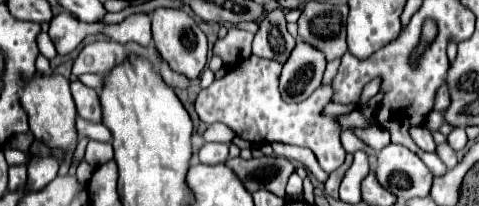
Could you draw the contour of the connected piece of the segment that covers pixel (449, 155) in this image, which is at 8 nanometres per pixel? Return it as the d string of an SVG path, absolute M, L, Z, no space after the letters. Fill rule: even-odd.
M440 143L440 145L438 145L438 149L436 149L436 155L442 159L442 163L444 163L448 169L452 169L452 167L458 163L456 153L448 147L448 143Z

